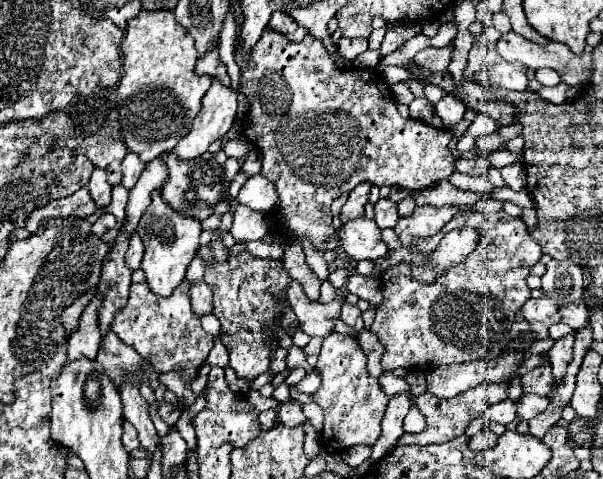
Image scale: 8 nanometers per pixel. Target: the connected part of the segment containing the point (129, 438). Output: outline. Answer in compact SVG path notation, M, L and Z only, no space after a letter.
M123 421L123 437L121 437L121 441L123 441L123 447L125 447L125 451L131 455L135 449L139 449L141 445L139 445L139 437L137 437L137 433L135 433L135 427L129 423L129 421Z

